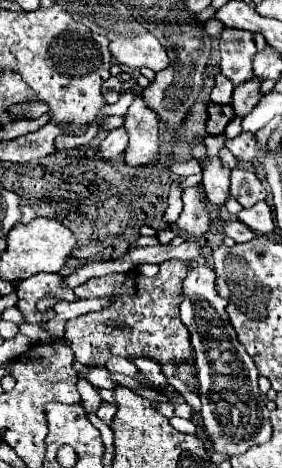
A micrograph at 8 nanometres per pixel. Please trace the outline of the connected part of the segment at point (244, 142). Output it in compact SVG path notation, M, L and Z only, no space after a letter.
M240 133L238 137L226 141L226 149L230 149L236 159L244 159L244 161L252 161L258 155L258 143L250 133Z

